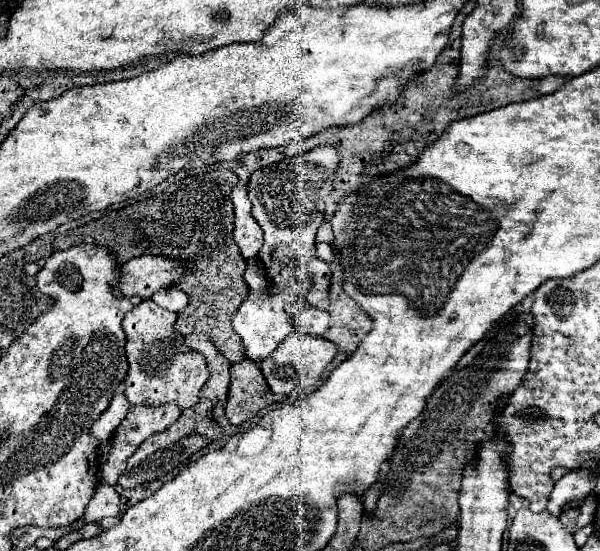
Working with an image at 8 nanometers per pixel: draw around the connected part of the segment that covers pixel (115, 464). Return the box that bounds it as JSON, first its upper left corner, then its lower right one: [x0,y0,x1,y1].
[100,403,182,485]

